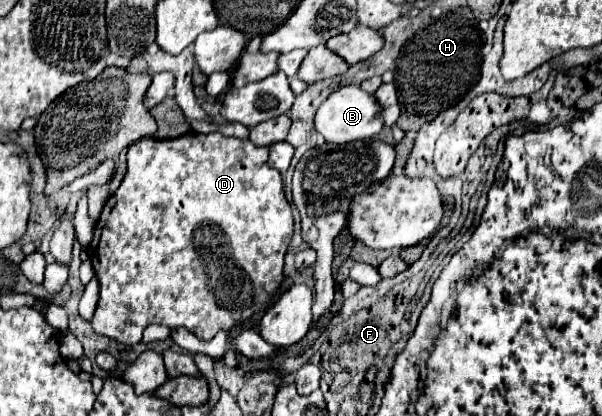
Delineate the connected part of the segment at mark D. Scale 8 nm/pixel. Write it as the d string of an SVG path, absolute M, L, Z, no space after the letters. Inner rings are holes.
M189 132L185 136L173 138L173 140L151 140L143 138L131 144L127 152L127 174L119 186L119 190L105 202L103 212L97 220L93 240L87 248L95 276L99 280L99 302L95 316L91 320L91 326L97 334L107 336L111 340L117 340L125 346L133 346L141 342L141 334L149 324L163 324L167 328L187 328L195 336L203 340L211 340L217 332L221 330L231 330L233 326L249 320L255 312L261 312L267 308L271 296L283 282L283 264L285 264L285 254L287 246L291 242L293 234L293 214L291 206L285 198L283 192L283 182L281 174L267 164L269 160L269 148L267 146L255 146L249 140L239 140L239 138L227 138L221 132L211 132L211 134L197 134ZM233 244L233 250L209 250L209 248L227 248Z

